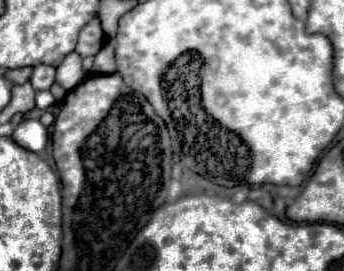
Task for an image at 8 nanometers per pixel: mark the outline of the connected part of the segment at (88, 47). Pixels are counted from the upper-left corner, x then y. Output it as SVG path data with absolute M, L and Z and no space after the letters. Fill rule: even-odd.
M93 16L93 20L81 30L75 52L81 54L83 58L95 56L103 48L103 44L105 44L105 32L101 28L101 20L99 20L99 16Z

